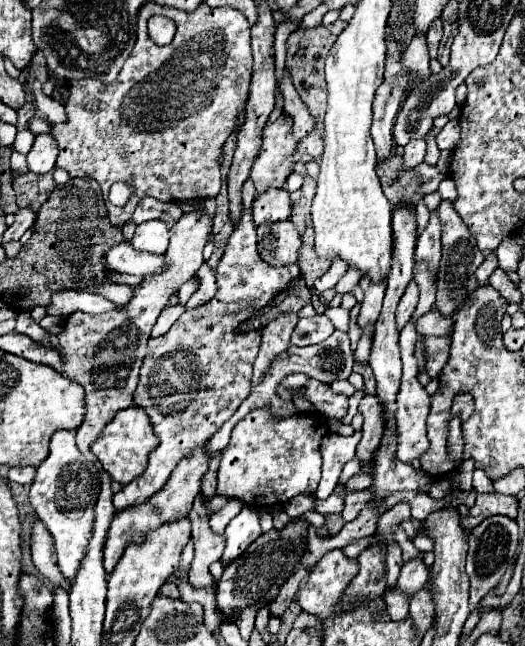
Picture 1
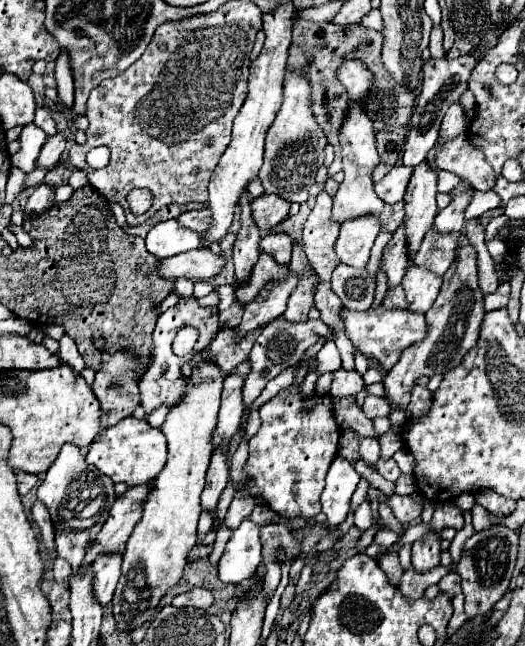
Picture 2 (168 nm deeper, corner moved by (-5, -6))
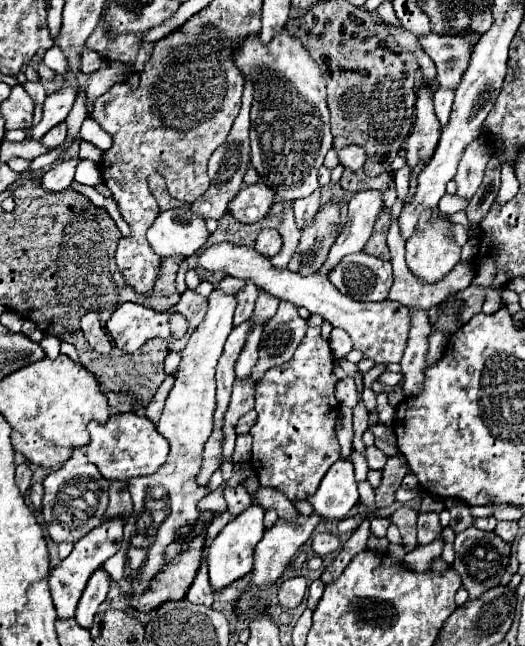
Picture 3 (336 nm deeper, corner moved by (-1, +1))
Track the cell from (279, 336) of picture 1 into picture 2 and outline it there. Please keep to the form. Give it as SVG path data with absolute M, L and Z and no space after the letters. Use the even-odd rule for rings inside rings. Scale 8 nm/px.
M311 265L305 267L305 275L299 279L295 291L289 297L285 319L287 321L307 321L307 313L313 307L313 295L315 295L315 271Z

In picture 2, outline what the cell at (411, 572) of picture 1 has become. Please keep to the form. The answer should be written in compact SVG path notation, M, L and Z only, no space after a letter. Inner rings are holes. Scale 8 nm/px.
M431 531L413 543L413 567L421 573L435 565L439 565L441 553L441 537Z

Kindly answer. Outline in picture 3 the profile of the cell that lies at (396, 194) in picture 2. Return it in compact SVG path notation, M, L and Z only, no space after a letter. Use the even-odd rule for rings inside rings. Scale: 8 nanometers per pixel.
M361 190L357 192L349 204L347 204L347 220L343 224L341 234L337 236L335 244L329 250L329 256L321 268L321 272L327 272L335 268L335 264L353 252L361 252L367 244L375 220L383 208L383 190Z

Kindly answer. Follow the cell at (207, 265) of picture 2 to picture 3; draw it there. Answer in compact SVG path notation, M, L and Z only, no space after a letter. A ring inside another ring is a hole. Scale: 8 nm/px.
M221 242L205 248L197 256L197 266L209 272L225 272L235 278L251 278L255 284L269 294L293 302L297 306L305 306L311 314L319 314L329 320L333 326L341 326L349 338L353 340L353 348L363 354L363 358L371 358L375 364L399 362L403 350L407 346L407 336L411 330L411 310L399 302L383 300L383 302L357 302L349 296L341 294L329 280L327 274L315 272L309 276L295 274L291 270L277 270L271 266L269 258L255 252L251 246L237 246L231 242Z

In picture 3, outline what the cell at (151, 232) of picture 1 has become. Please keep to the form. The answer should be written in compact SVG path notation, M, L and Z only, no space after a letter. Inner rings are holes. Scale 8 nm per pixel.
M173 208L159 212L153 226L147 230L147 242L155 254L191 256L203 248L209 232L203 218L189 212L189 208Z

